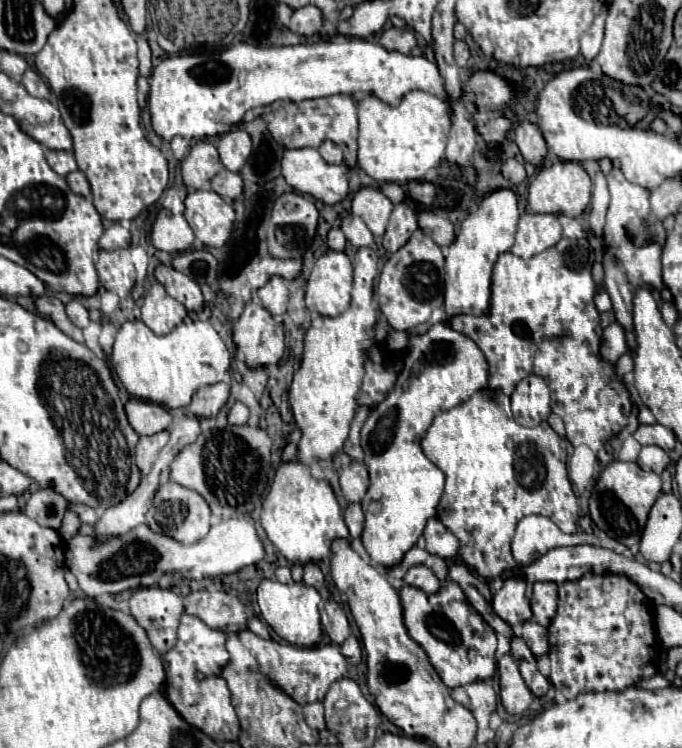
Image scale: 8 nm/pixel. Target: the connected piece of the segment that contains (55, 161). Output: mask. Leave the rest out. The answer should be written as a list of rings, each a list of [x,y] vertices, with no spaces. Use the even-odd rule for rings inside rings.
[[[46,150],[46,160],[50,164],[50,168],[60,174],[60,176],[66,176],[70,172],[76,170],[76,160],[74,160],[74,154],[72,152],[60,152],[60,150]]]

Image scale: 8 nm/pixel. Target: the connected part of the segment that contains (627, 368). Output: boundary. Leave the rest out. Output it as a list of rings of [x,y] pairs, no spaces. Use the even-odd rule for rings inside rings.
[[[628,351],[617,361],[615,369],[616,369],[616,374],[618,376],[633,371],[634,363],[630,354],[631,354],[630,351]]]

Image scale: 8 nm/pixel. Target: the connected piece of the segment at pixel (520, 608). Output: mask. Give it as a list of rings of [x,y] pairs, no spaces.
[[[508,578],[504,586],[494,594],[494,612],[512,626],[524,624],[532,620],[530,602],[526,598],[526,580],[524,578]]]

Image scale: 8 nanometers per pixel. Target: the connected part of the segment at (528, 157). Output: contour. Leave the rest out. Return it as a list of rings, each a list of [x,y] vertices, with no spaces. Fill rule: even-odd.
[[[520,120],[512,130],[512,140],[518,144],[522,156],[526,162],[540,164],[548,152],[546,140],[542,136],[542,130],[536,122]]]

